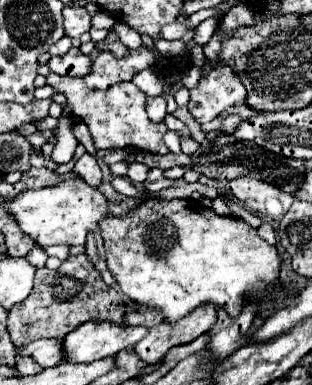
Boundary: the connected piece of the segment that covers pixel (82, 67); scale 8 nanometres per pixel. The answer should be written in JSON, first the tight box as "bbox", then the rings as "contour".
{"bbox":[47,48,91,76],"contour":[[[71,48],[65,56],[53,56],[47,66],[61,76],[85,76],[91,70],[91,56],[83,54],[79,48]]]}

